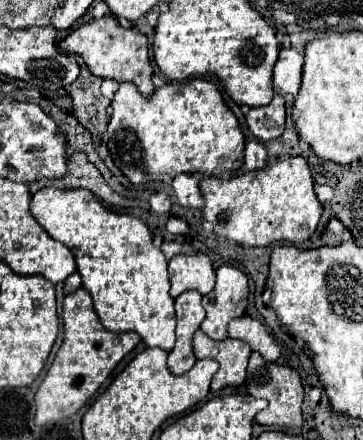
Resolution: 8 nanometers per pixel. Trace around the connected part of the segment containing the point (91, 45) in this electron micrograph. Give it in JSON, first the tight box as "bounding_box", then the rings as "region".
{"bounding_box":[59,16,155,98],"region":[[[103,16],[103,18],[95,18],[87,24],[81,24],[79,28],[71,30],[61,42],[59,42],[63,52],[69,54],[81,54],[87,68],[91,70],[91,74],[99,76],[99,78],[113,78],[117,82],[133,82],[139,92],[149,98],[149,94],[153,94],[155,86],[151,82],[153,76],[153,68],[149,62],[149,48],[147,48],[147,36],[135,30],[127,30],[123,28],[115,18],[111,16]]]}

